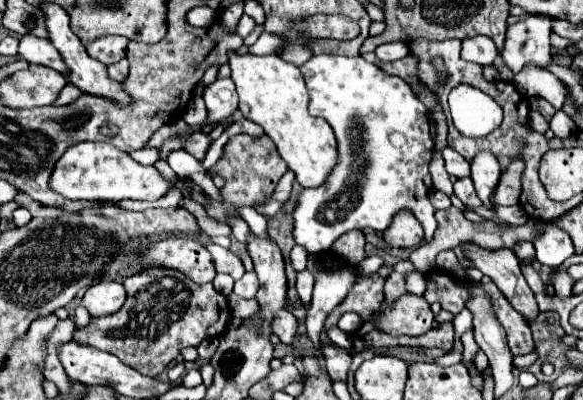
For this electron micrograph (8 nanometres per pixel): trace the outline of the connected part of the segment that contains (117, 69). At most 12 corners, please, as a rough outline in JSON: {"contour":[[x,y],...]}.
{"contour":[[129,61],[109,65],[109,77],[115,81],[127,79]]}

